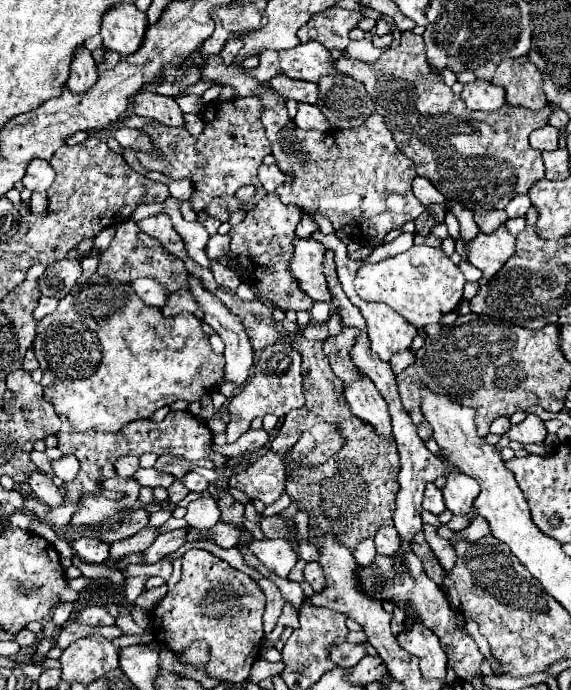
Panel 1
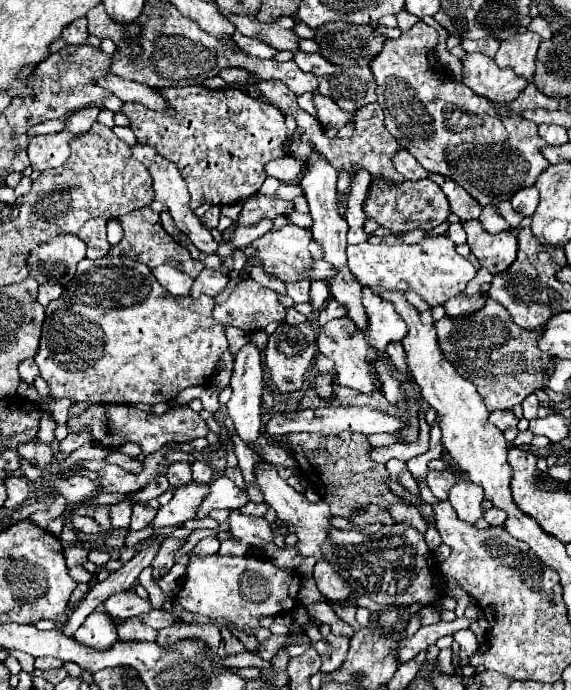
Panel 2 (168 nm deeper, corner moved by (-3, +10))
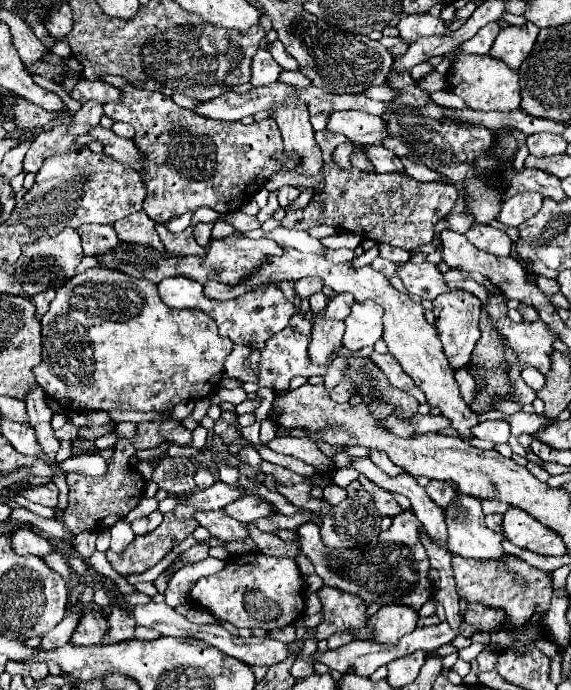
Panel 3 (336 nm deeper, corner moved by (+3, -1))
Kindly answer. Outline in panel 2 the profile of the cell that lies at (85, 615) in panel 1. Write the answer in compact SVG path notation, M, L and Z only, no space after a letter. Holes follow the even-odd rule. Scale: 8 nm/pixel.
M131 589L131 591L121 591L111 595L107 601L103 601L103 607L105 613L109 613L113 619L129 619L147 613L151 609L151 603L137 597L137 593Z

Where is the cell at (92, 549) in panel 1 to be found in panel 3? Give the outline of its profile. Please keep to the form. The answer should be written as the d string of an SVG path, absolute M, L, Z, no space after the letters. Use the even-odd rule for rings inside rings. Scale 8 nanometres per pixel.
M119 520L113 528L111 528L111 550L113 552L121 552L123 548L127 548L127 544L135 538L131 524L125 520Z

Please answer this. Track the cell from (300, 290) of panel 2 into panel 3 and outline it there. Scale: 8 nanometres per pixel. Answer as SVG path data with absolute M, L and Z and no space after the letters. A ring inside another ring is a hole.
M317 277L302 278L295 284L295 290L297 294L301 296L301 299L309 298L323 288L321 279Z

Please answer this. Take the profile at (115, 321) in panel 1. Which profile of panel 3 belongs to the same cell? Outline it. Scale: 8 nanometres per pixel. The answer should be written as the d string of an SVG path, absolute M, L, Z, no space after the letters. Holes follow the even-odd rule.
M87 268L81 274L75 274L67 284L63 284L57 290L57 296L49 308L49 312L41 318L41 334L43 334L43 360L37 368L33 368L33 374L39 382L39 386L45 390L49 398L53 398L63 410L69 412L95 412L95 410L135 410L135 412L167 412L173 406L177 406L183 400L197 400L197 398L207 398L213 394L217 384L223 378L223 364L225 358L233 350L233 342L229 338L219 336L215 320L205 314L203 310L193 310L193 308L183 308L183 310L173 310L165 306L159 298L157 284L147 282L147 280L137 280L131 276L125 276L121 272L111 272L109 268Z

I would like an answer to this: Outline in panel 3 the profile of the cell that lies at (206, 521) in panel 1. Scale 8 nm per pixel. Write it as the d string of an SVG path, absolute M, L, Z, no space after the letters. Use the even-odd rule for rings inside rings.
M245 494L241 500L229 504L229 508L225 508L225 512L235 518L235 520L241 520L241 522L255 522L259 518L265 518L265 516L271 516L275 514L275 506L269 504L267 500L263 498L257 498L253 494Z

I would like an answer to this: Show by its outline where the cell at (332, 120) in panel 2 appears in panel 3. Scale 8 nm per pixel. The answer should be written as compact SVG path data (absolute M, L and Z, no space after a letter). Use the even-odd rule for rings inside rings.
M357 110L333 112L327 130L345 134L353 144L381 144L389 138L387 122L381 116Z

